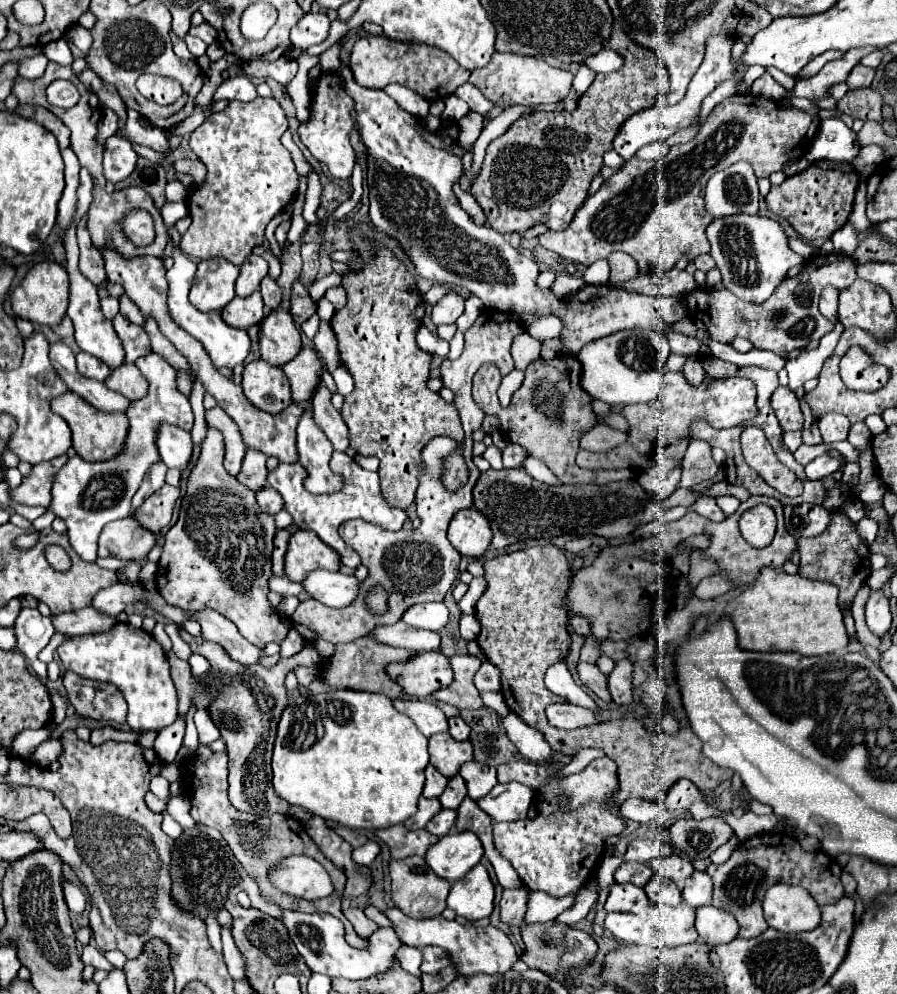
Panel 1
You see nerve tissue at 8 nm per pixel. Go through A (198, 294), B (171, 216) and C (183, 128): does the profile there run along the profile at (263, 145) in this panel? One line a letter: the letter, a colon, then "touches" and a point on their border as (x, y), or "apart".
A: touches (220, 256)
B: touches (186, 206)
C: touches (197, 128)

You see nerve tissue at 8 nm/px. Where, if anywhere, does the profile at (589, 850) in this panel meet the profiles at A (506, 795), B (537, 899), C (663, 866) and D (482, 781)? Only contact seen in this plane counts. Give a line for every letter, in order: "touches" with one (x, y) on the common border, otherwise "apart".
A: touches (521, 784)
B: touches (548, 893)
C: apart
D: touches (496, 775)

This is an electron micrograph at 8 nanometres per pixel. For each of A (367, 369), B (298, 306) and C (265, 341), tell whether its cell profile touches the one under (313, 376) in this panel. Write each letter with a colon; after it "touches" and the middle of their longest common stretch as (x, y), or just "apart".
A: apart
B: apart
C: touches (292, 358)

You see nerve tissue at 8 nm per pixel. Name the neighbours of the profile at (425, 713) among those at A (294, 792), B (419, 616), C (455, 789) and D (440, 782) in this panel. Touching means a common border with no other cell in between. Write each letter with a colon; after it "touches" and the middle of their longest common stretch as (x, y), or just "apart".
A: touches (408, 718)
B: apart
C: apart
D: apart

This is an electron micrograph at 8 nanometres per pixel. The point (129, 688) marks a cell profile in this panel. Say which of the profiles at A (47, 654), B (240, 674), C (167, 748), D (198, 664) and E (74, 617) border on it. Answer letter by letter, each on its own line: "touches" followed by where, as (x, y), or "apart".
A: touches (60, 643)
B: touches (172, 682)
C: touches (169, 724)
D: apart
E: touches (91, 634)

